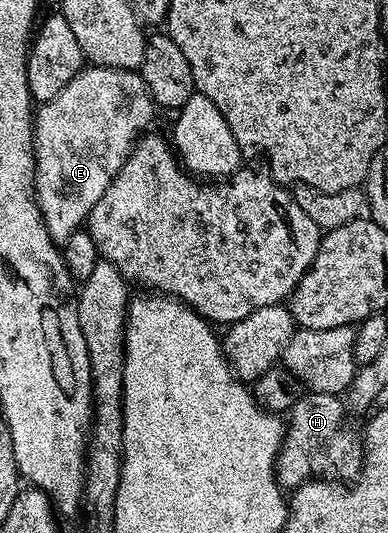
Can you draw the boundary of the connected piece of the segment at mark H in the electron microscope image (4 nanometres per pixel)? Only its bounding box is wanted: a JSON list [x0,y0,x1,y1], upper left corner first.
[275,392,363,491]

